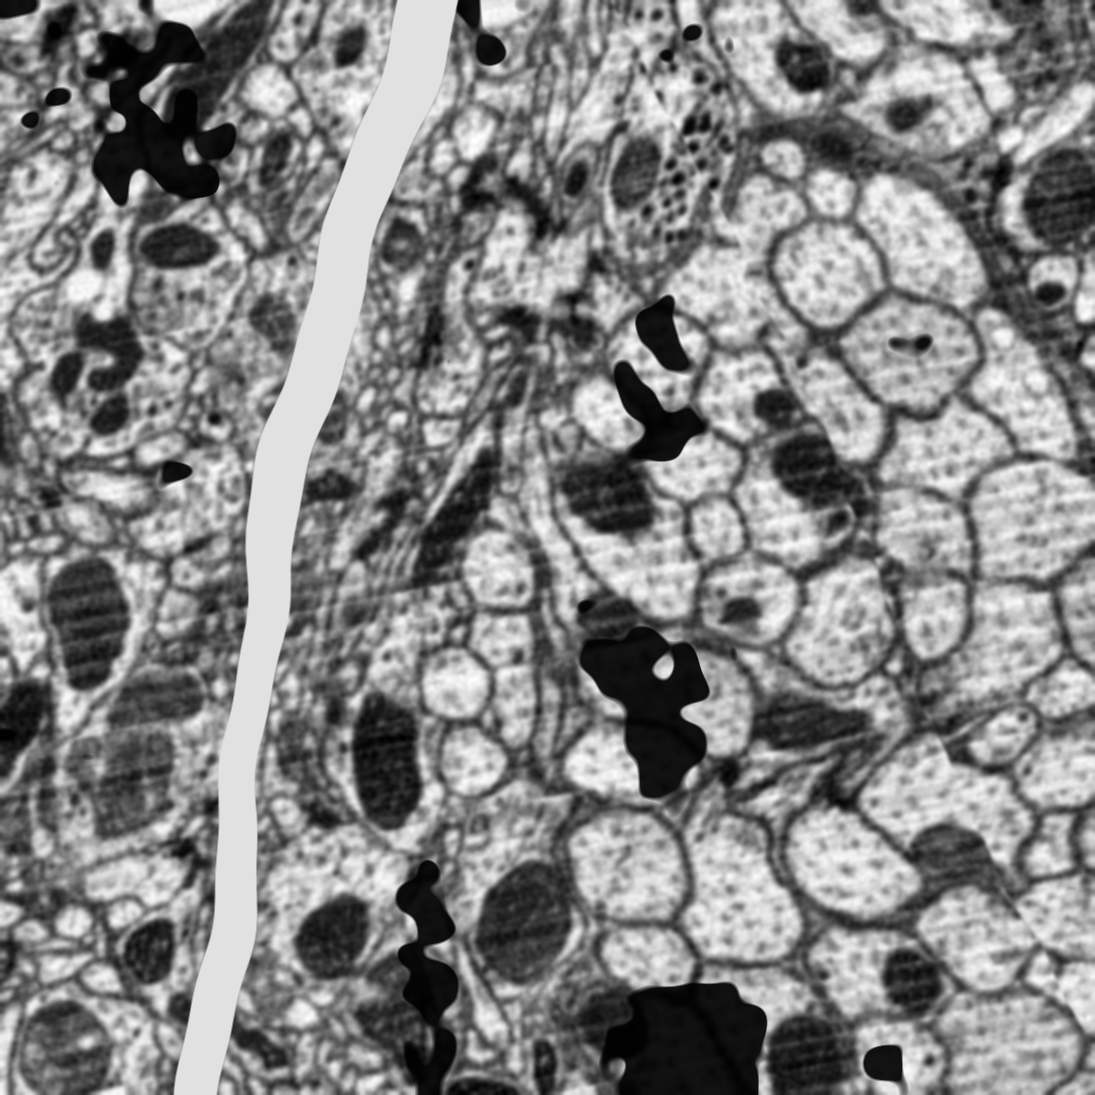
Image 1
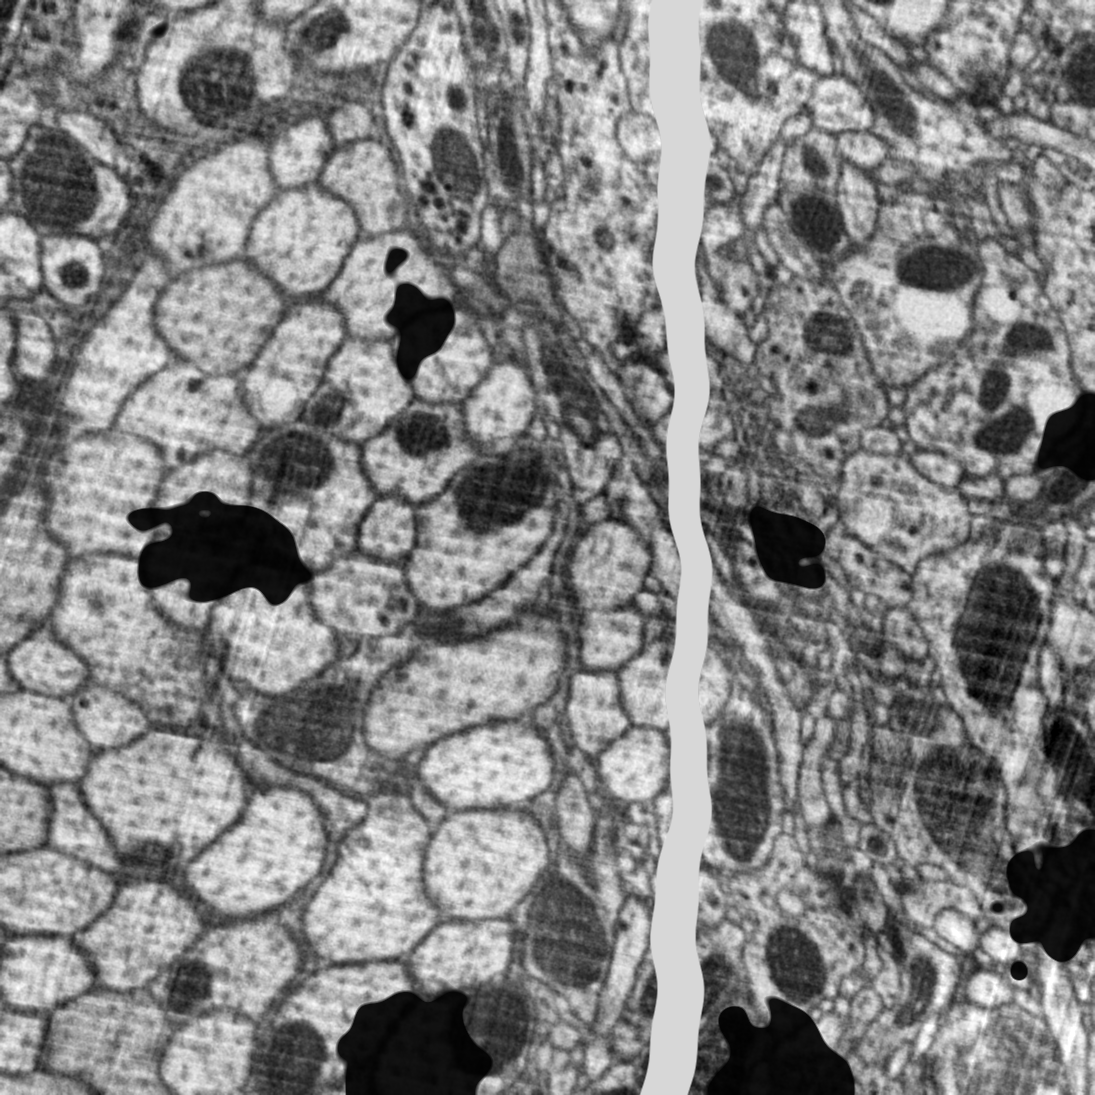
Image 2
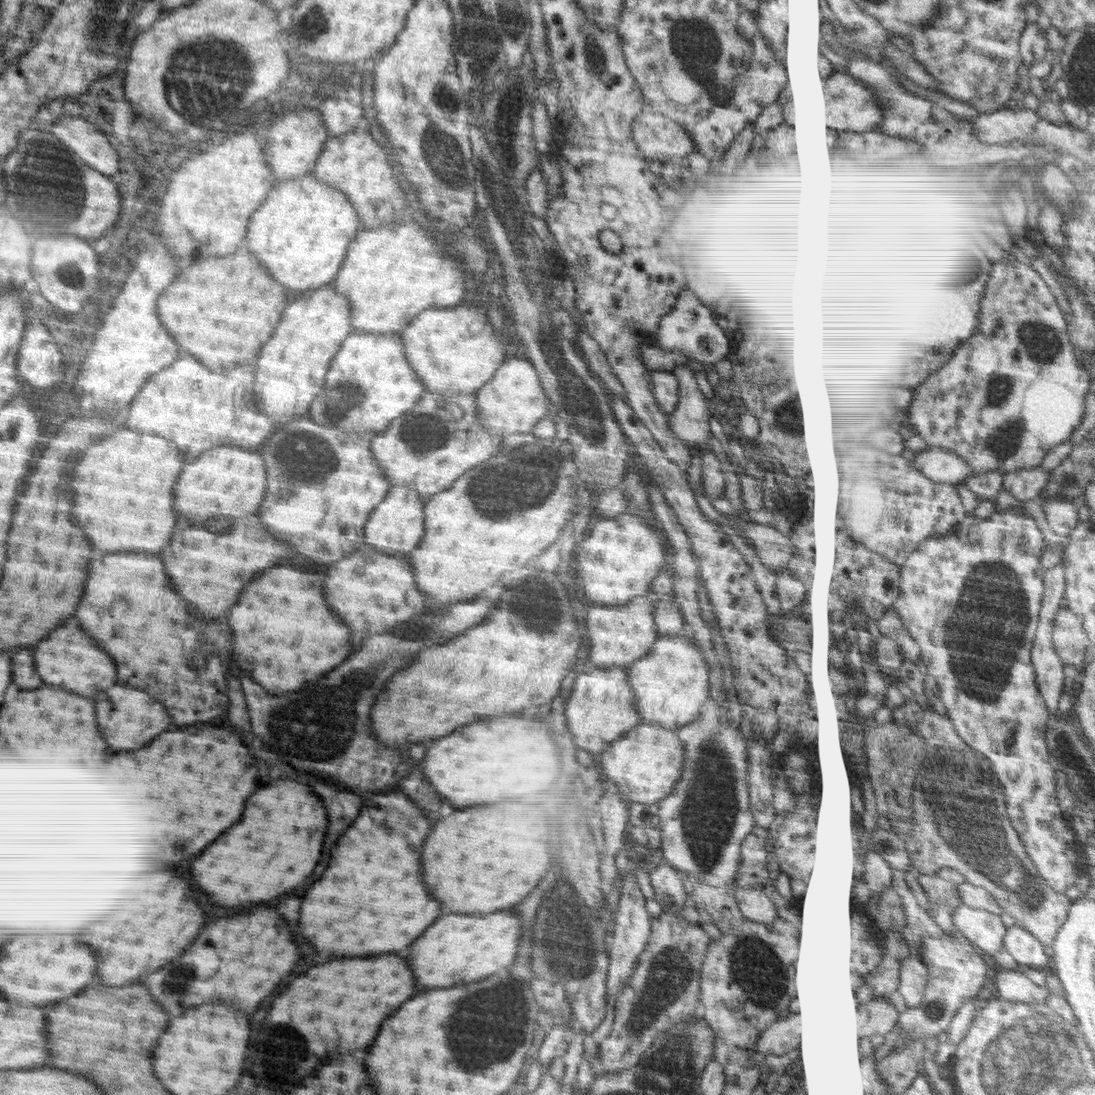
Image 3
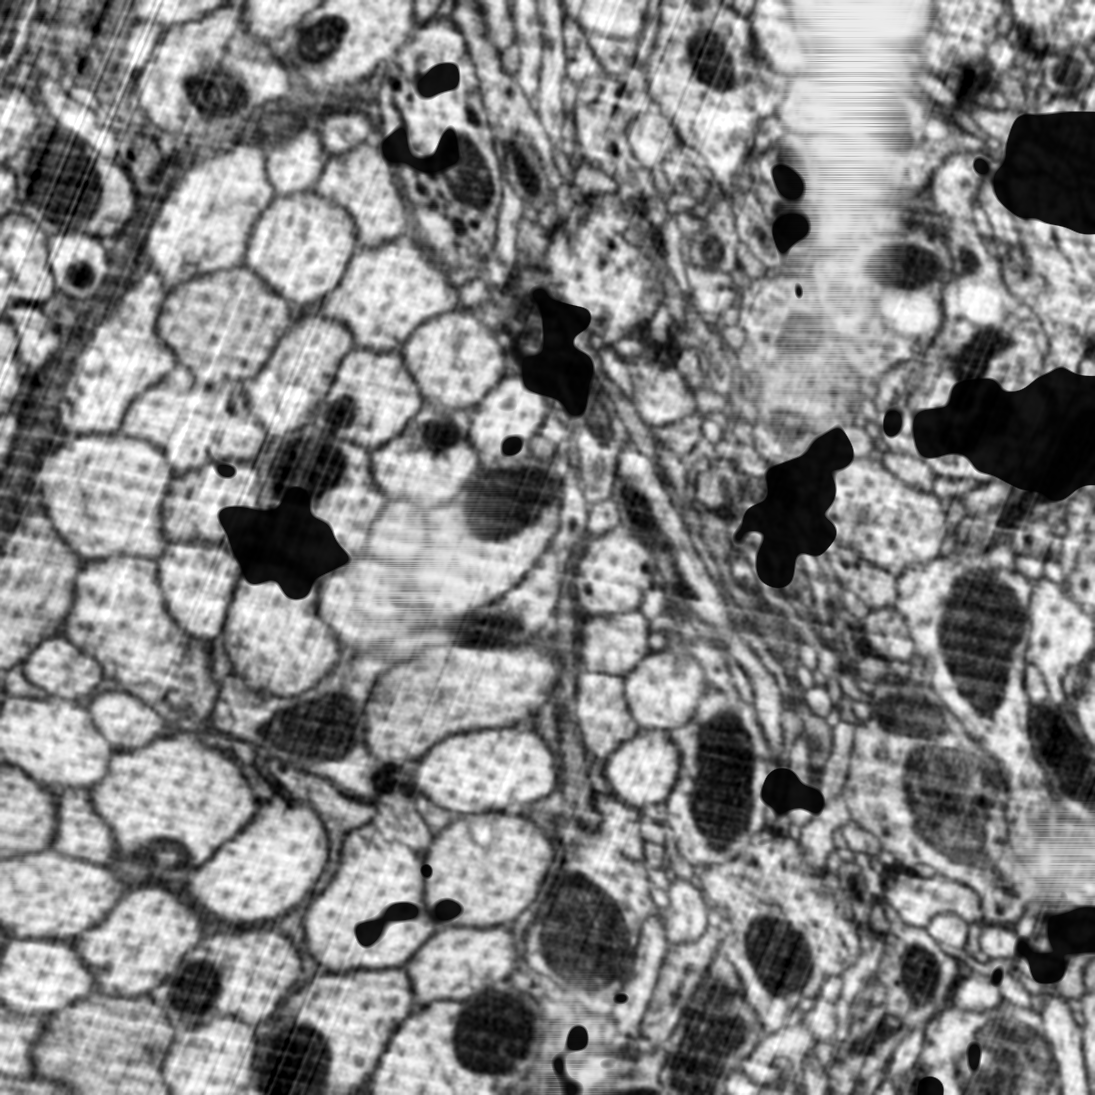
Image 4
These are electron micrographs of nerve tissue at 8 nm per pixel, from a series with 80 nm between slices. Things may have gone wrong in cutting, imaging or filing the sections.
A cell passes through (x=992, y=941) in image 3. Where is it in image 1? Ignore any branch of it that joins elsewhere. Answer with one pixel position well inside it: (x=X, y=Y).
(x=120, y=914)

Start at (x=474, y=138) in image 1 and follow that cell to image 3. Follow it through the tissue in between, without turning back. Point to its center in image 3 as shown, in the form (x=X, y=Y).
(x=660, y=138)

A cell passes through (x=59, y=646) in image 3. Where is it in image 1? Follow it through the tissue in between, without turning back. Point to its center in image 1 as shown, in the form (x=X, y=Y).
(x=1068, y=687)

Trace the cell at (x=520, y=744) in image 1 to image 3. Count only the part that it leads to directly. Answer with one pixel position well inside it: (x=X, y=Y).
(x=602, y=709)

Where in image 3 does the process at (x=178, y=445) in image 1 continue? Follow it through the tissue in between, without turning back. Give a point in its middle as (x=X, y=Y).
(x=941, y=466)

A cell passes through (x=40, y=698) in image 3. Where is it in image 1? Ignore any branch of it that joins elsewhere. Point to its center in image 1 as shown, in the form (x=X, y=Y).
(x=1061, y=770)

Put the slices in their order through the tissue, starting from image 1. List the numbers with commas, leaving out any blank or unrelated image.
1, 4, 2, 3

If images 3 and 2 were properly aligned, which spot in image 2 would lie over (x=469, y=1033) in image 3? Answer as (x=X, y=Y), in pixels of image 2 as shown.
(x=480, y=1033)

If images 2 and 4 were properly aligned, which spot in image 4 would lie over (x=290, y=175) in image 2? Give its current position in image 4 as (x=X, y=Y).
(x=296, y=175)

